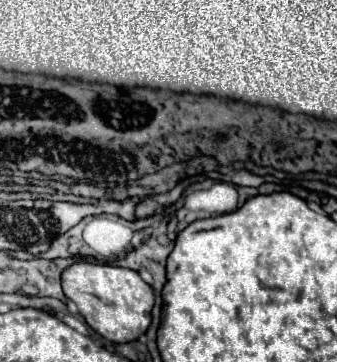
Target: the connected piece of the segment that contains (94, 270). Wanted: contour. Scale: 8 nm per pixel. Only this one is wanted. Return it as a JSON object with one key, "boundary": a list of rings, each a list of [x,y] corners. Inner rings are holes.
{"boundary":[[[75,262],[61,274],[63,292],[79,308],[85,322],[111,342],[131,342],[139,338],[151,324],[153,288],[143,282],[139,272],[95,262]]]}

